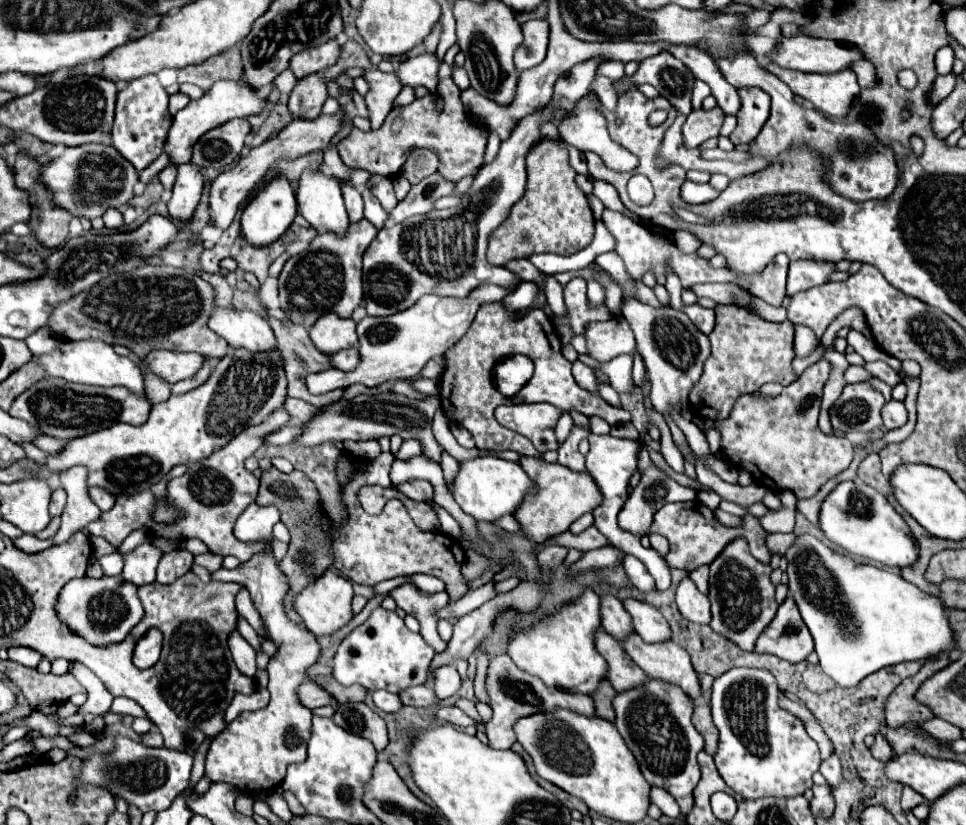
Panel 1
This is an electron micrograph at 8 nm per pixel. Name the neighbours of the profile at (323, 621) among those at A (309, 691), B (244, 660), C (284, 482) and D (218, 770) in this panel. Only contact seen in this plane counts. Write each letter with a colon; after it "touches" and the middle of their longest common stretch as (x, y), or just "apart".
A: apart
B: apart
C: touches (314, 581)
D: touches (309, 630)

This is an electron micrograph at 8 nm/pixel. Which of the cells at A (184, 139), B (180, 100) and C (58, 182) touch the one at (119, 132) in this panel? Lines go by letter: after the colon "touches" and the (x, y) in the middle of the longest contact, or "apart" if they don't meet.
A: touches (167, 134)
B: touches (168, 107)
C: touches (125, 158)

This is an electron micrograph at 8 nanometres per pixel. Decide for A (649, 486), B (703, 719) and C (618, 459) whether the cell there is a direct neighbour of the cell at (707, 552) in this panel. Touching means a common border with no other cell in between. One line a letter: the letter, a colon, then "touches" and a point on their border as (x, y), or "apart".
A: touches (664, 505)
B: apart
C: touches (667, 563)

